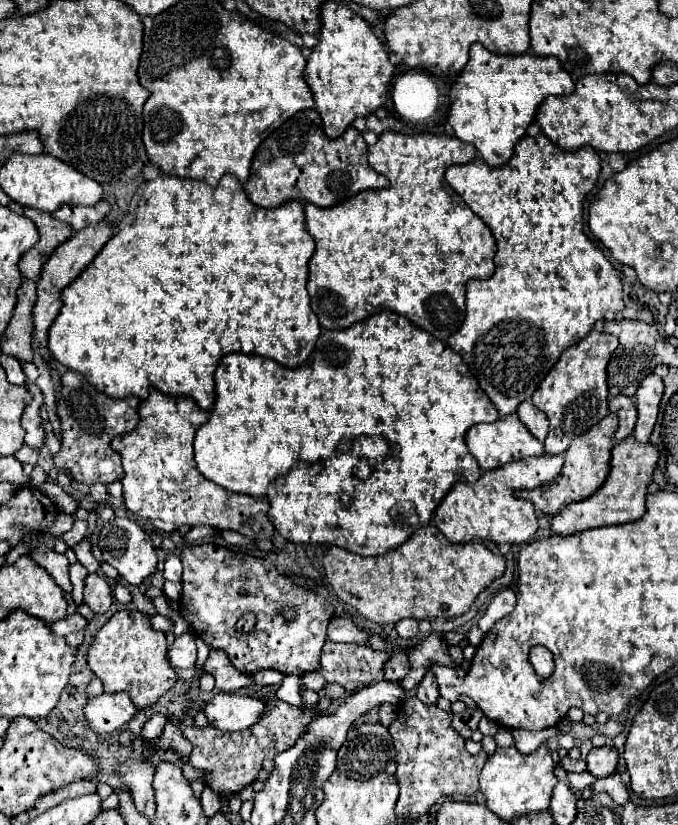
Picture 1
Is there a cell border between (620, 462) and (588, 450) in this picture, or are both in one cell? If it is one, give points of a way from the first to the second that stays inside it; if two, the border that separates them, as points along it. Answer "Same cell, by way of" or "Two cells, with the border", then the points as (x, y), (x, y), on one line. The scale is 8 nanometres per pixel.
Two cells, with the border (550, 517), (557, 516), (567, 505), (588, 499), (603, 486), (610, 473), (612, 450), (615, 443)

